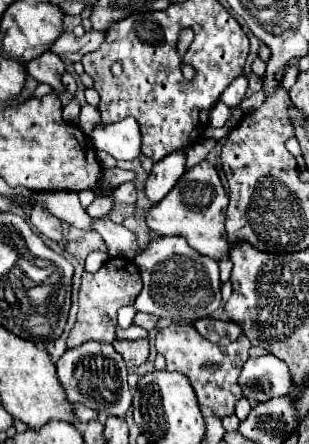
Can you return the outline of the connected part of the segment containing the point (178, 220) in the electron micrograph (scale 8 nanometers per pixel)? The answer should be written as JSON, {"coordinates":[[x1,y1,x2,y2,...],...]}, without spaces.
{"coordinates":[[185,172,173,190,147,212,147,226,159,236,183,236,187,244,203,256,223,260,229,256,225,234,227,194,217,172]]}

